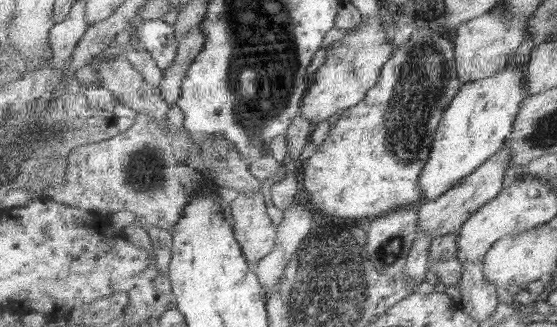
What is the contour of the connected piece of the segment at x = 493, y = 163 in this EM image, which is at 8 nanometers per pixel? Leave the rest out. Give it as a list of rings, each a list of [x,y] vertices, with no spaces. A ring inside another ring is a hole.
[[[504,147],[492,158],[488,159],[478,170],[464,177],[462,181],[456,183],[440,198],[424,200],[420,204],[418,212],[418,225],[420,225],[418,230],[430,231],[434,235],[432,240],[440,237],[440,235],[448,235],[448,233],[460,231],[461,227],[478,212],[478,209],[492,202],[504,190],[504,178],[506,178],[506,170],[510,166],[510,161],[508,161],[510,158],[512,158],[512,151],[508,147]]]

